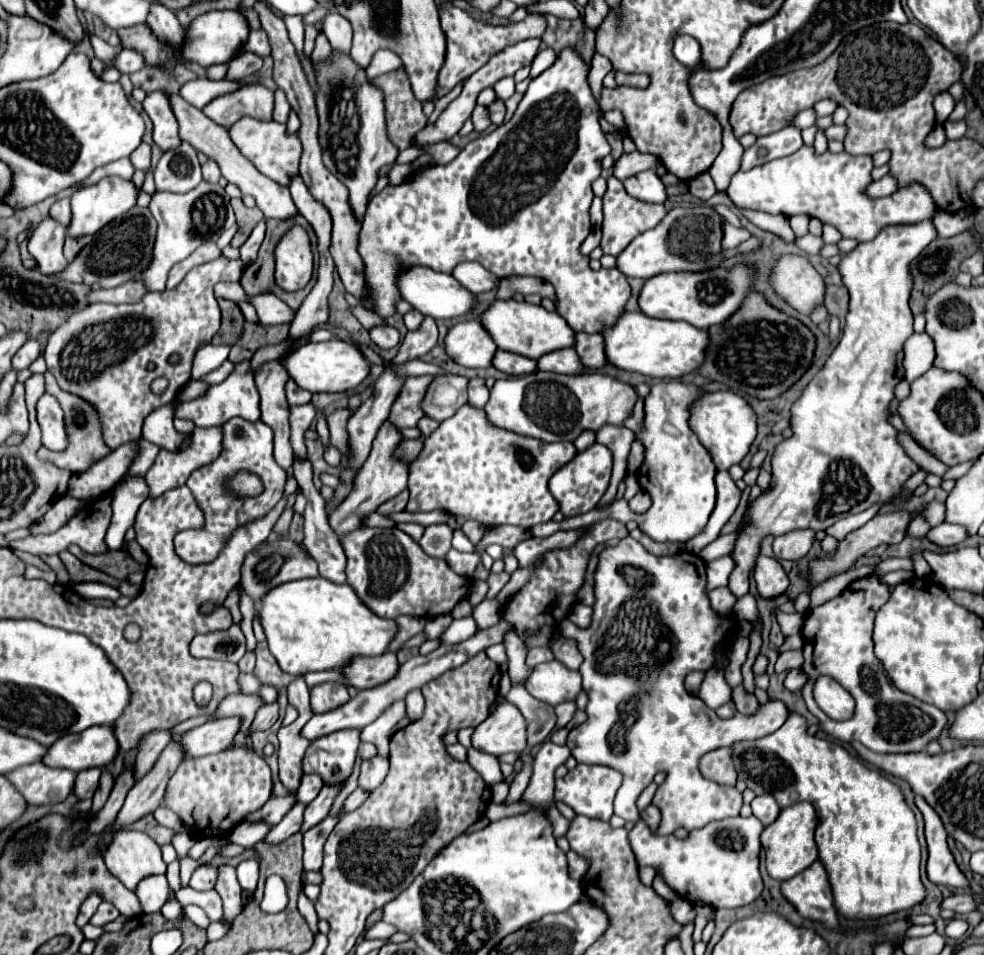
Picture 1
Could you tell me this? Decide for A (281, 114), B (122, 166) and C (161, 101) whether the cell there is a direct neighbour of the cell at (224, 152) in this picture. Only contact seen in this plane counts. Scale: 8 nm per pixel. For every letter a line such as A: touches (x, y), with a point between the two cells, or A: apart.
A: apart
B: apart
C: touches (176, 118)

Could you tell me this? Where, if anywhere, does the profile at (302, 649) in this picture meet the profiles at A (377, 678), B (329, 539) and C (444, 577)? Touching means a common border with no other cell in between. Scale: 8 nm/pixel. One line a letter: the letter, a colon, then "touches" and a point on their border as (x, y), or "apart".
A: touches (364, 656)
B: touches (330, 581)
C: touches (365, 603)

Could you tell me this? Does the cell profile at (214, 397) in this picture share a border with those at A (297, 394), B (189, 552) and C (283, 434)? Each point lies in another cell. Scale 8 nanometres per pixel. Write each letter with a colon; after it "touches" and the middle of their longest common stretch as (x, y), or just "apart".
A: apart
B: touches (239, 417)
C: touches (258, 394)

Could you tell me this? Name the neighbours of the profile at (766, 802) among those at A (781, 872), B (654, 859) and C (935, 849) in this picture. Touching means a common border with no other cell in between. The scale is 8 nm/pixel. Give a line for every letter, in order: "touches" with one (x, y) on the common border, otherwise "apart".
A: touches (775, 819)
B: touches (759, 820)
C: apart

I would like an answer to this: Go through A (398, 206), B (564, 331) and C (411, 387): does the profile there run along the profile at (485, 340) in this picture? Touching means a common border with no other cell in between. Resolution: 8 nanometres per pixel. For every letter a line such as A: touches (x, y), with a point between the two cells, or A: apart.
A: apart
B: touches (488, 332)
C: apart

